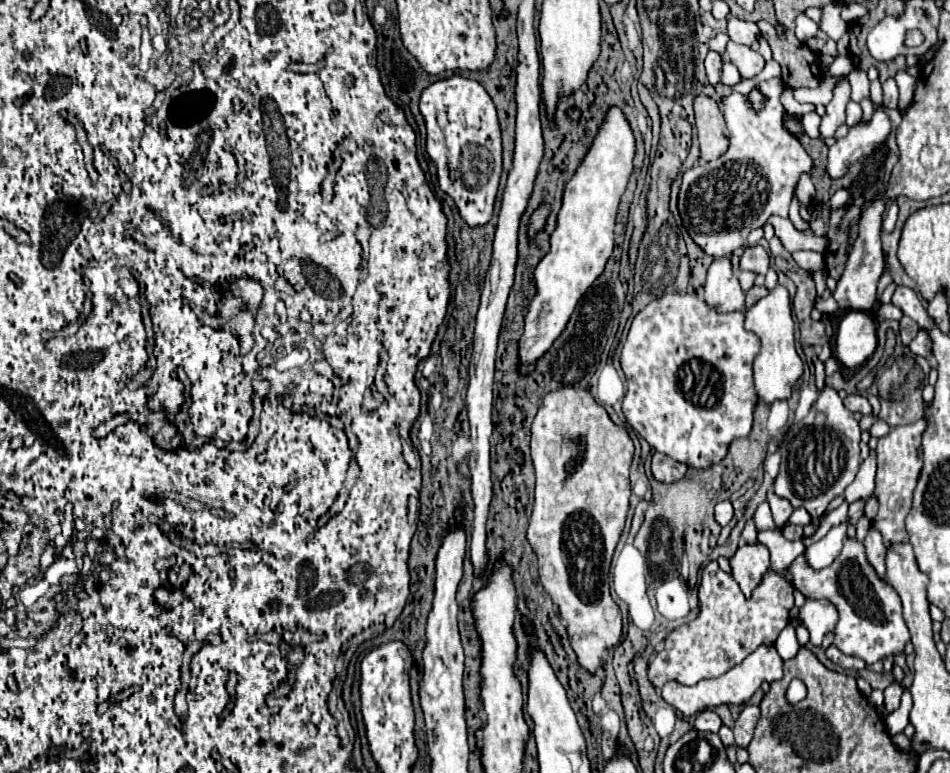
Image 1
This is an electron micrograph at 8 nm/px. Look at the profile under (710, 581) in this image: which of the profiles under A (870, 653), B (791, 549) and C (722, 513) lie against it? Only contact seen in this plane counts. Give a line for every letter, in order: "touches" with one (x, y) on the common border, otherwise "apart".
A: touches (790, 581)
B: touches (779, 572)
C: apart

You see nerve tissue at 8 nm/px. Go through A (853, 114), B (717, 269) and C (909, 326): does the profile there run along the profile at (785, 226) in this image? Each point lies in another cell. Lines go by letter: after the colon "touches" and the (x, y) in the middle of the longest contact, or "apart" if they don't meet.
A: apart
B: apart
C: apart

